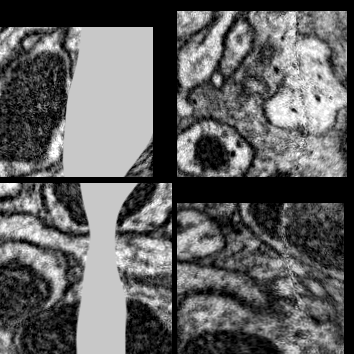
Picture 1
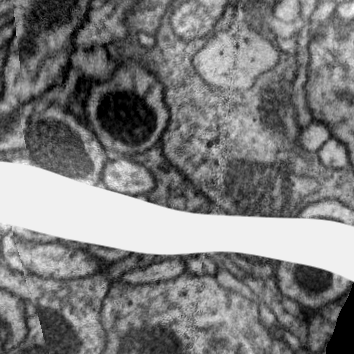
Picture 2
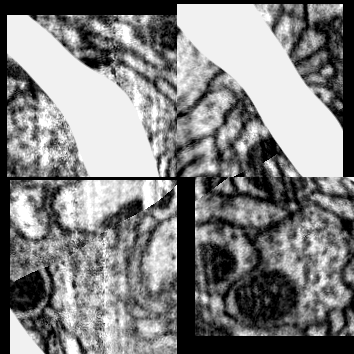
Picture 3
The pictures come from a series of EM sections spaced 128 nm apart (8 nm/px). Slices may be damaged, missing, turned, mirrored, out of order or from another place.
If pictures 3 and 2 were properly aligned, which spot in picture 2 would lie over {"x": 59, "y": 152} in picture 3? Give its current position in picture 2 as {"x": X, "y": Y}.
{"x": 184, "y": 331}

